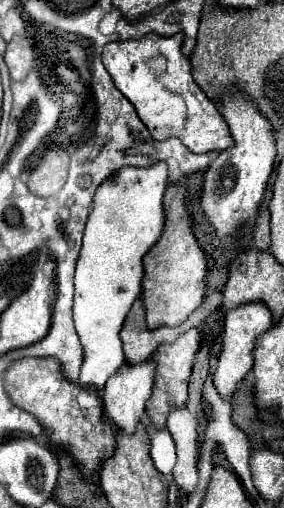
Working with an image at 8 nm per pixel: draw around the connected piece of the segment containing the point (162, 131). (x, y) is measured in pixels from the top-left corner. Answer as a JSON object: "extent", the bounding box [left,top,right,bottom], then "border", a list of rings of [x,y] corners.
{"extent":[102,33,232,153],"border":[[[150,33],[142,39],[108,43],[102,51],[102,63],[116,89],[136,107],[136,113],[150,131],[152,139],[164,141],[168,137],[178,137],[194,153],[224,151],[232,147],[230,129],[216,105],[194,83],[190,59],[180,51],[182,41],[182,33],[174,37]]]}

